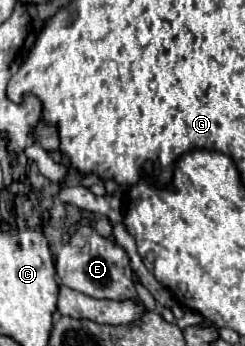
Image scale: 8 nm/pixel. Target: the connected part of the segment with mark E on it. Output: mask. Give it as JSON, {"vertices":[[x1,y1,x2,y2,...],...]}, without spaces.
{"vertices":[[79,226,75,234,69,238,67,244,63,244,59,256,57,256,57,274,61,278,61,284,83,292,93,298,107,298,107,300,133,300,141,304,137,290,135,290,135,274,131,270,131,262,127,252,109,238,103,238,93,230,91,226]]}

